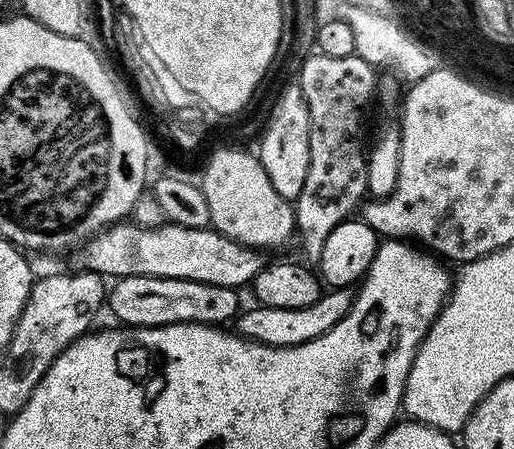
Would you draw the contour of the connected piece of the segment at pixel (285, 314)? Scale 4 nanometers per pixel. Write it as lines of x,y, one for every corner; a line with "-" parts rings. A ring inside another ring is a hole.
335,288
330,292
320,293
319,299
309,304
309,308
269,308
255,304
252,305
252,310
244,309
234,319
233,330
234,333
240,334
242,338
247,338
250,342
260,342
266,346
305,344
309,340
317,340
317,336
329,332
333,324
340,322
351,311
355,295
354,289

